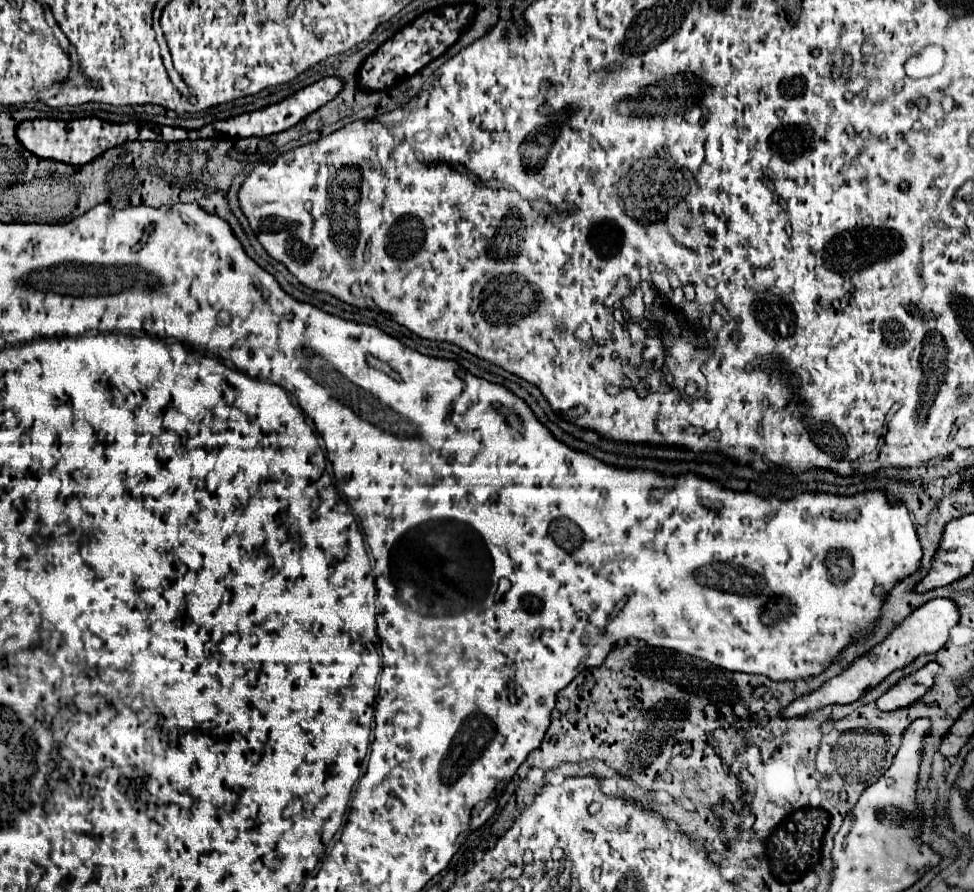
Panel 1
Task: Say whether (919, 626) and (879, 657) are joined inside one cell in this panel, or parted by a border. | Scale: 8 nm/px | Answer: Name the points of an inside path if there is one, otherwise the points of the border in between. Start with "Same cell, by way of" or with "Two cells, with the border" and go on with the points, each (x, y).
Same cell, by way of (888, 643)

